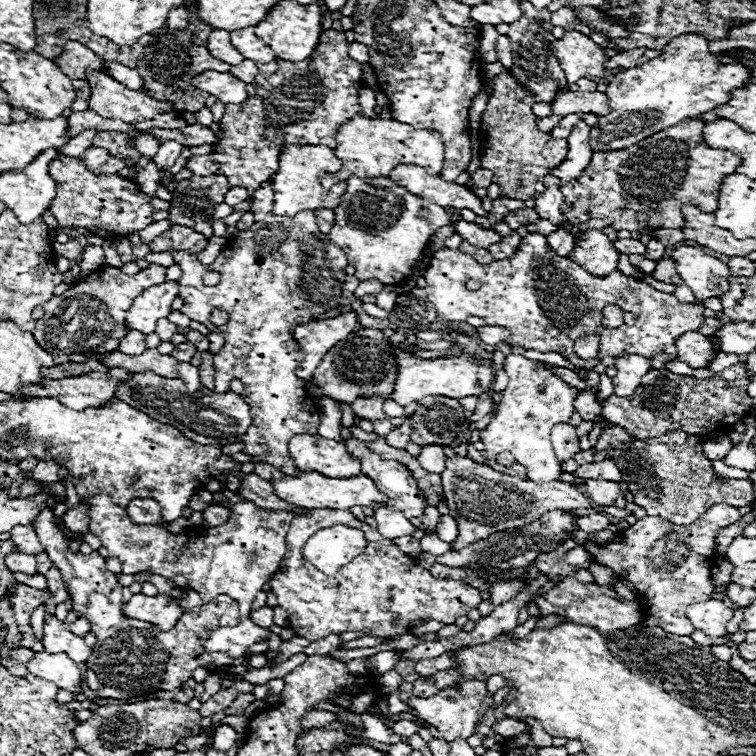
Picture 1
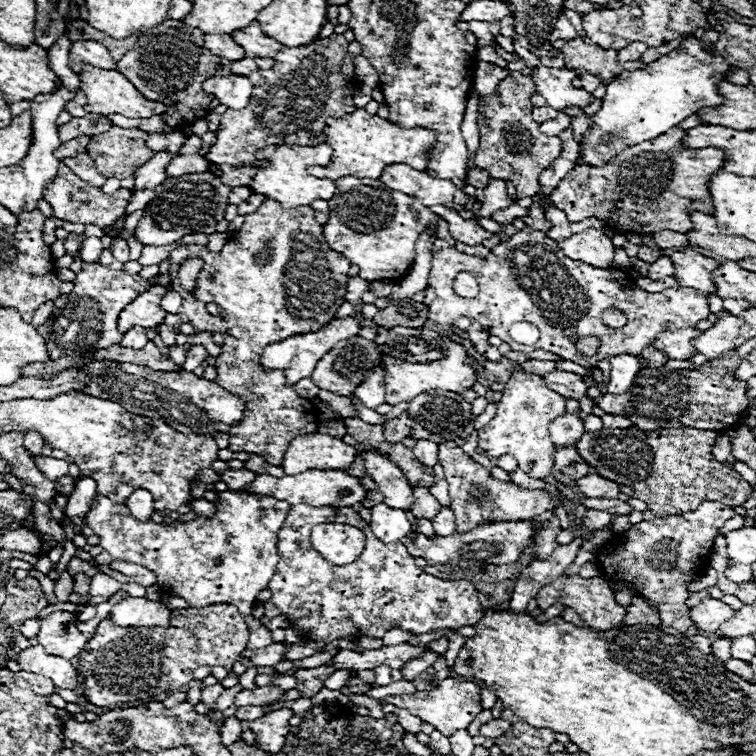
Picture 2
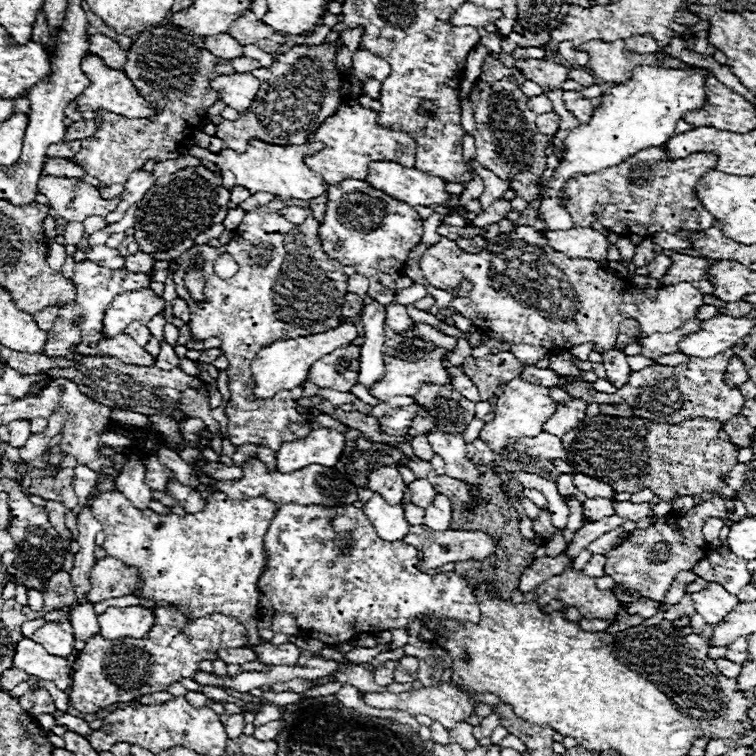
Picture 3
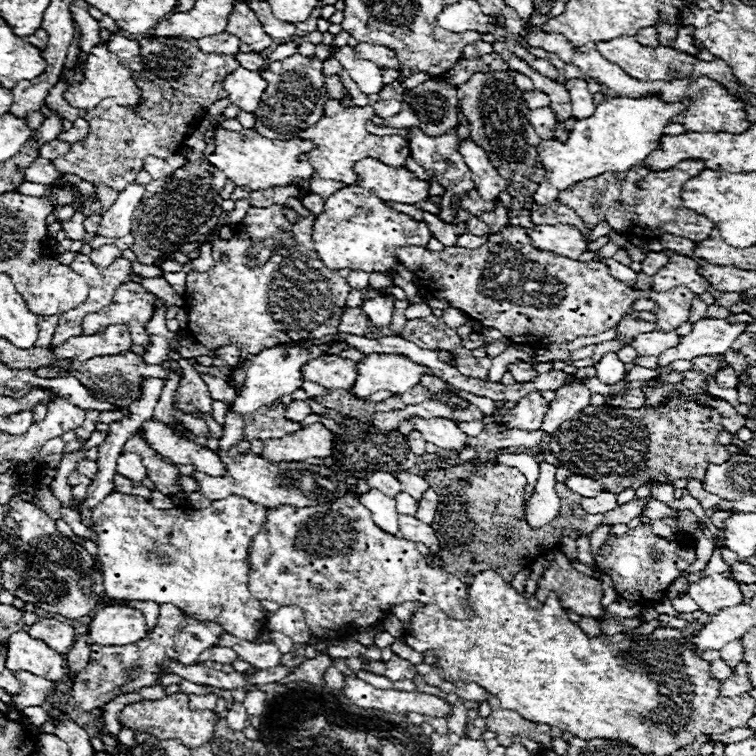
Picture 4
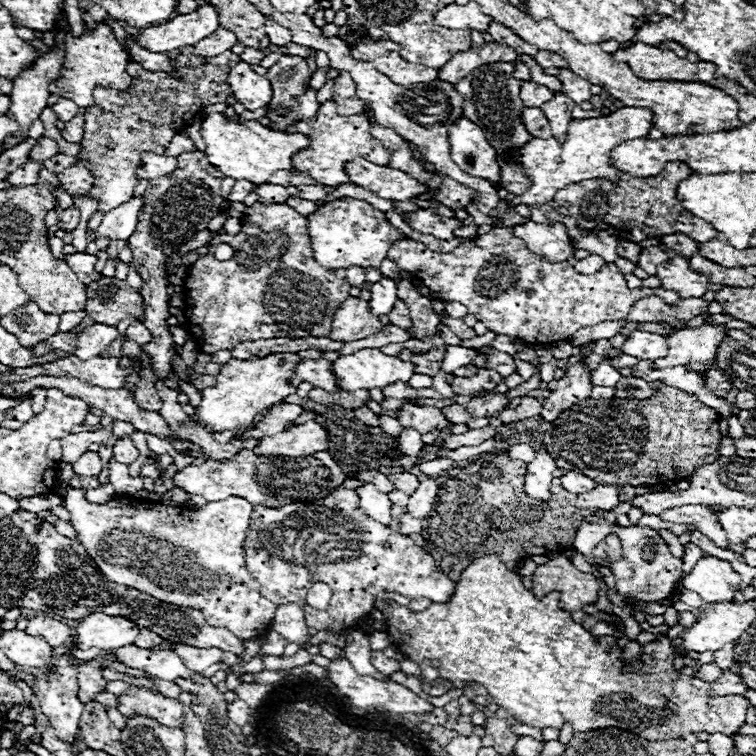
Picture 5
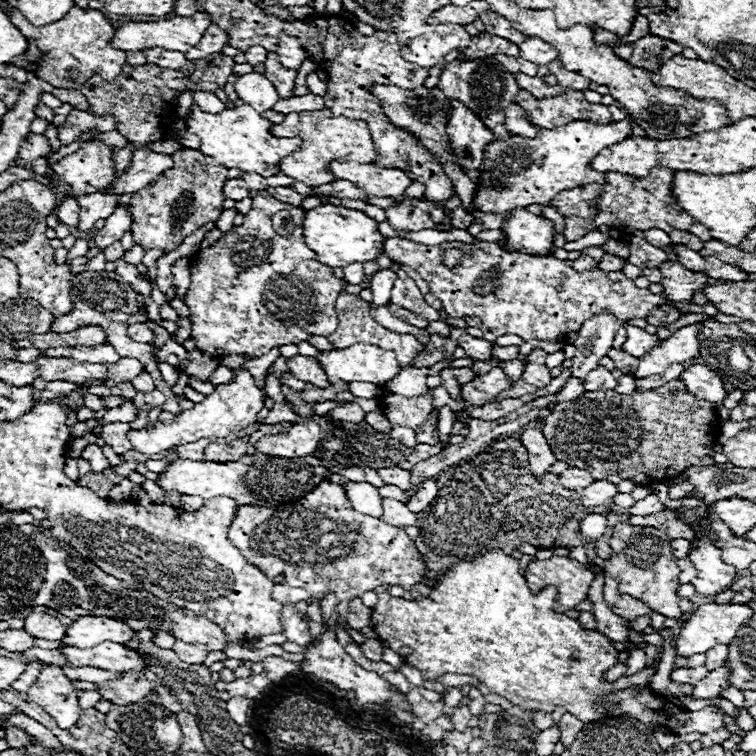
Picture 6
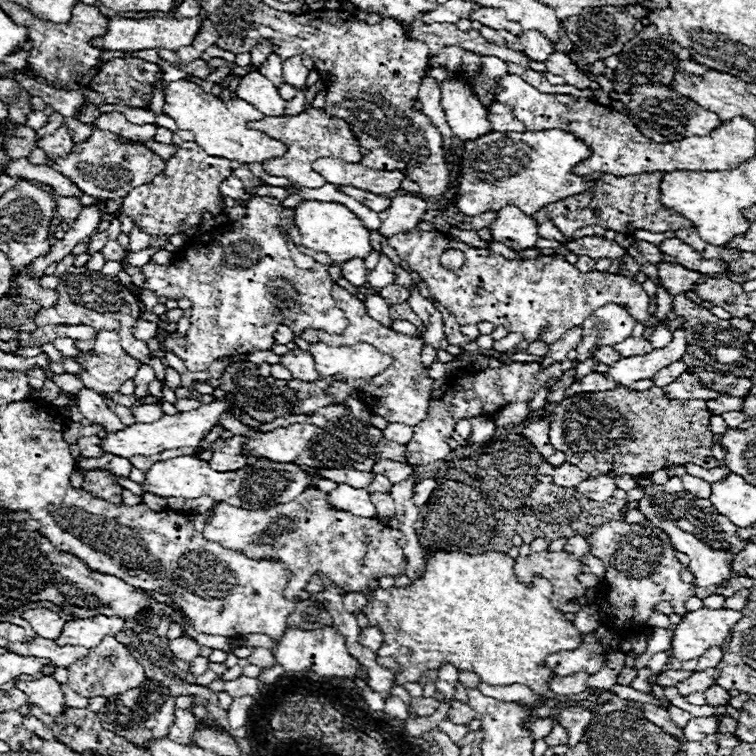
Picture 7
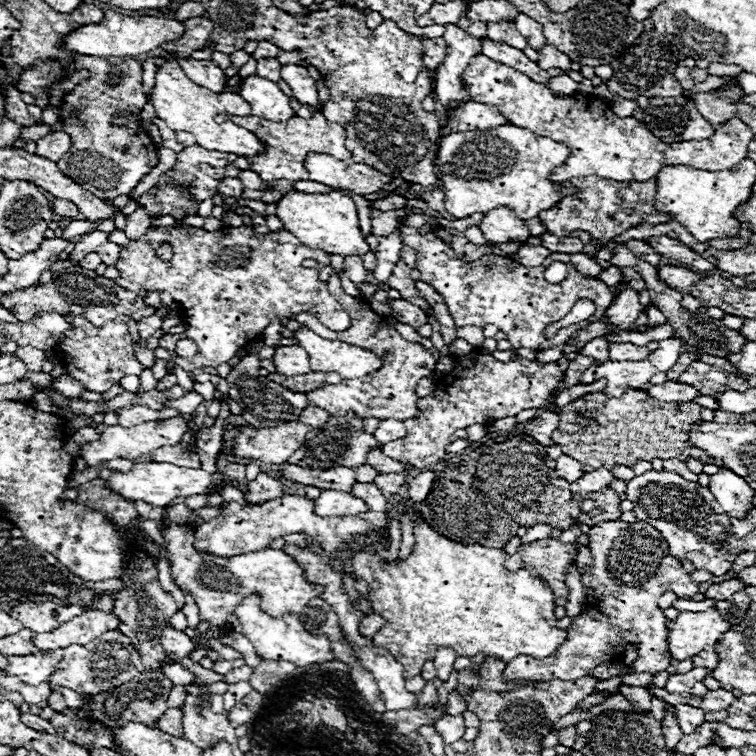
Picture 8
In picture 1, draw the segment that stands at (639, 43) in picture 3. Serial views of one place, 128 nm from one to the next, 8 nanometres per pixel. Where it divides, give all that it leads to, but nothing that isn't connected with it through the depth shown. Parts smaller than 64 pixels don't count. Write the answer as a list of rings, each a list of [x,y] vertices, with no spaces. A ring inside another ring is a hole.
[[[634,48],[634,50],[628,50],[628,52],[622,52],[622,54],[612,56],[612,58],[606,62],[606,66],[608,66],[608,68],[634,68],[636,62],[638,62],[638,58],[640,58],[642,54],[644,54],[642,48]]]

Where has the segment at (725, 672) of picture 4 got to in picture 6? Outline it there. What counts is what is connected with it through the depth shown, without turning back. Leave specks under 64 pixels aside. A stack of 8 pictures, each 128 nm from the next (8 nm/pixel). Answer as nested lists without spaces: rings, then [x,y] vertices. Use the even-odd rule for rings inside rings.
[[[696,666],[696,668],[674,668],[670,678],[676,684],[694,684],[698,680],[702,680],[708,674],[708,670],[704,666]]]

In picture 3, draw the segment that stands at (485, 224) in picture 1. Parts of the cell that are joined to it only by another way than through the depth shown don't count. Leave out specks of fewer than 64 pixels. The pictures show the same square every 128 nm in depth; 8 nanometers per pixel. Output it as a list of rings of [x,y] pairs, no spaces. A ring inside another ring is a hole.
[[[472,160],[470,166],[472,166],[472,170],[482,178],[482,182],[484,182],[484,192],[482,192],[482,196],[480,196],[480,204],[482,204],[482,208],[488,208],[494,200],[502,198],[502,194],[510,188],[510,186],[508,186],[510,182],[508,182],[508,180],[504,182],[504,180],[496,178],[492,172],[488,172],[486,168],[482,168],[478,160]]]

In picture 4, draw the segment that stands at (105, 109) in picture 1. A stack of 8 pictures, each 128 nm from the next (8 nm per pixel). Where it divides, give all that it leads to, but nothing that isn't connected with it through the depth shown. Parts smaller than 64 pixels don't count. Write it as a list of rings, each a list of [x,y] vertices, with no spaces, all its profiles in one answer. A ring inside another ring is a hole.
[[[106,42],[94,46],[90,54],[82,54],[82,56],[84,56],[84,64],[82,64],[84,80],[82,80],[82,84],[70,86],[70,88],[64,92],[64,98],[66,98],[74,108],[90,110],[90,108],[94,108],[100,100],[104,100],[104,98],[108,98],[108,96],[112,96],[118,104],[130,106],[130,108],[134,108],[134,106],[140,102],[140,88],[134,84],[132,70],[130,70],[128,66],[120,64],[118,56],[108,50]]]

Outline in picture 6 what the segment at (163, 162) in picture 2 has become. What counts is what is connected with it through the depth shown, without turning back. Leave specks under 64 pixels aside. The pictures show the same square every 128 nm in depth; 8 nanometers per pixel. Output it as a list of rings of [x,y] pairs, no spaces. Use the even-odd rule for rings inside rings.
[[[120,206],[120,208],[114,210],[112,216],[106,218],[106,226],[100,228],[100,230],[94,234],[94,244],[104,250],[104,248],[110,246],[112,242],[120,240],[120,238],[124,236],[124,232],[130,230],[130,226],[132,226],[130,214],[128,214],[128,210],[126,210],[124,206]]]

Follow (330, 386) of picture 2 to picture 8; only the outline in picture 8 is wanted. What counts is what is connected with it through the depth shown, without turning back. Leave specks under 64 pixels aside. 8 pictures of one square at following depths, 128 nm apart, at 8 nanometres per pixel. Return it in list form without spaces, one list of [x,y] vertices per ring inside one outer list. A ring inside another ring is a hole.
[[[298,344],[276,348],[276,352],[272,356],[272,362],[276,366],[276,372],[278,374],[284,374],[284,376],[296,376],[296,374],[310,372],[308,354]]]

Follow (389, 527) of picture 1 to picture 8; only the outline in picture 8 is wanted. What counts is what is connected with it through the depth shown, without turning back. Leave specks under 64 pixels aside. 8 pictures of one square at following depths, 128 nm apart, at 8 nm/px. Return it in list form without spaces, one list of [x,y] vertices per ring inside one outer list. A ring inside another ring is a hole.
[[[324,490],[314,500],[314,512],[322,518],[326,516],[358,516],[368,512],[368,506],[350,496],[348,492],[336,492],[336,490]]]

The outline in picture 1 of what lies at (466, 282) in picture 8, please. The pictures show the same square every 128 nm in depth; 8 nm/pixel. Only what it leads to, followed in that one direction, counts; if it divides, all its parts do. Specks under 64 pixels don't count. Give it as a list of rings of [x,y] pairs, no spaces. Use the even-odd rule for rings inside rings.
[[[530,232],[528,236],[522,238],[522,244],[518,246],[518,252],[510,256],[510,260],[494,260],[490,264],[480,264],[472,256],[460,252],[460,250],[450,250],[450,248],[440,248],[432,254],[430,266],[426,268],[426,294],[428,300],[434,304],[438,318],[446,322],[464,322],[466,316],[478,316],[482,318],[488,326],[504,326],[512,334],[506,338],[508,346],[522,346],[524,350],[538,350],[538,352],[562,352],[570,358],[570,362],[578,368],[592,370],[594,366],[600,364],[604,356],[626,356],[626,354],[638,354],[644,356],[652,362],[652,368],[664,368],[668,360],[676,358],[676,348],[674,340],[682,336],[688,330],[698,330],[700,324],[704,322],[704,304],[694,302],[694,304],[684,304],[680,302],[674,294],[658,292],[650,288],[648,284],[624,276],[622,272],[614,270],[610,276],[594,276],[570,258],[558,256],[550,246],[546,236],[538,232]],[[466,278],[476,278],[482,286],[476,292],[466,290],[464,282]],[[606,304],[618,304],[624,312],[624,324],[620,328],[608,330],[602,328],[602,308]],[[586,334],[600,334],[600,352],[594,360],[582,360],[574,354],[574,342],[580,336]]]

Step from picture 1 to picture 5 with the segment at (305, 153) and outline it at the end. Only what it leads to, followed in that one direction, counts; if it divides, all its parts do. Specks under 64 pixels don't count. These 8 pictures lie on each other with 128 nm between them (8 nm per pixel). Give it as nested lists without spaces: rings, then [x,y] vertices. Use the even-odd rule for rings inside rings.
[[[212,112],[204,118],[200,136],[206,142],[206,154],[210,158],[210,164],[218,166],[224,176],[230,176],[234,180],[250,180],[254,184],[266,182],[276,170],[292,170],[292,154],[308,148],[310,138],[304,134],[286,134],[272,130],[268,126],[262,126],[258,120],[234,120],[228,122],[224,114]]]

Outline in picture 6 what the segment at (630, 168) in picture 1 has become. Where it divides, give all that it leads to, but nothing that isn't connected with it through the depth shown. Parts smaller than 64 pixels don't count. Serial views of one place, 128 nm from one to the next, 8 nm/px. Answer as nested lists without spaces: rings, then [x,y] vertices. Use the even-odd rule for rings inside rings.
[[[654,168],[646,180],[636,180],[634,176],[622,176],[622,174],[606,174],[606,184],[588,184],[584,188],[572,188],[566,192],[560,192],[550,200],[550,206],[554,206],[564,216],[564,238],[578,240],[586,236],[592,230],[598,230],[600,226],[610,226],[620,232],[634,232],[634,230],[650,230],[658,228],[664,232],[672,230],[688,230],[690,234],[702,238],[704,242],[710,240],[708,228],[698,224],[698,220],[690,218],[682,208],[678,208],[672,200],[672,178],[674,174],[668,174],[670,168]]]

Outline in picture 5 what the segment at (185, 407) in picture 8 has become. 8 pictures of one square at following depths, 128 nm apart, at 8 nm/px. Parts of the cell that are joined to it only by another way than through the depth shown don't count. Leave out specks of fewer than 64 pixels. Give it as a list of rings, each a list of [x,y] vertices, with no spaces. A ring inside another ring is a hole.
[[[112,424],[106,428],[100,428],[96,432],[80,432],[80,434],[68,434],[62,438],[62,460],[68,464],[74,464],[92,442],[100,444],[112,436]]]

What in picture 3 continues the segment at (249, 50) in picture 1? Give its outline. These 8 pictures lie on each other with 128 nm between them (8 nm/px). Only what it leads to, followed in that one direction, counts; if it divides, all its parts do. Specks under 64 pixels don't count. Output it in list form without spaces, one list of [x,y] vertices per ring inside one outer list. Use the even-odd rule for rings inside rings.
[[[246,12],[242,20],[234,20],[228,34],[234,36],[242,46],[256,44],[258,48],[270,54],[278,52],[278,48],[284,44],[284,38],[280,34],[272,34],[270,28],[254,16],[254,12]]]

